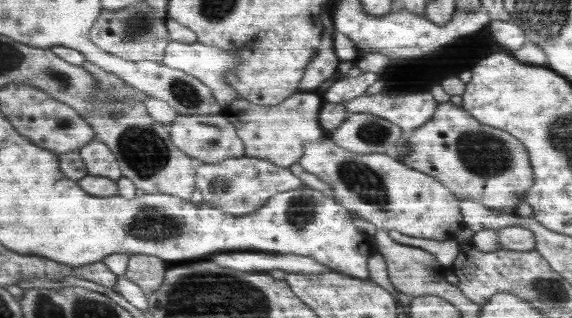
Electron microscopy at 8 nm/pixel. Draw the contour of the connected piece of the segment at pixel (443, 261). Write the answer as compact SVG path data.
M388 231L388 235L397 243L421 248L433 254L441 266L448 269L451 268L457 254L459 254L459 242L456 239L435 240L433 238L407 236L398 231Z

